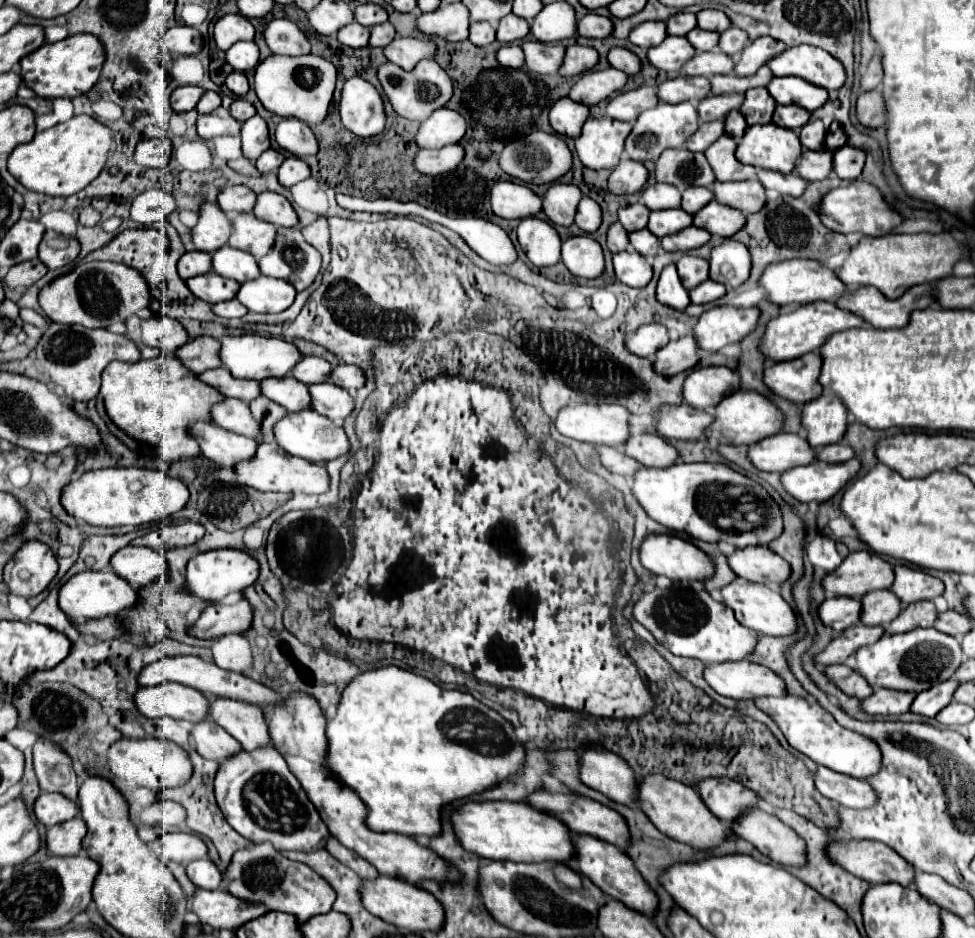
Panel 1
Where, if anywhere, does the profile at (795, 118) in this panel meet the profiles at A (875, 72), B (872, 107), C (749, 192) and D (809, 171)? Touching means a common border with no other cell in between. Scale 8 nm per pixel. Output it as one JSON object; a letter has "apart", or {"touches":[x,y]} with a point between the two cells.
{"A":"apart","B":"apart","C":"apart","D":"apart"}

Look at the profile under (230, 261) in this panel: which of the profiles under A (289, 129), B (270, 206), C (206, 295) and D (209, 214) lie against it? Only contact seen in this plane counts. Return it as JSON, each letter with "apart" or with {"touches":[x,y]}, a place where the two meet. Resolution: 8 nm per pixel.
{"A":"apart","B":"apart","C":{"touches":[226,277]},"D":{"touches":[219,248]}}

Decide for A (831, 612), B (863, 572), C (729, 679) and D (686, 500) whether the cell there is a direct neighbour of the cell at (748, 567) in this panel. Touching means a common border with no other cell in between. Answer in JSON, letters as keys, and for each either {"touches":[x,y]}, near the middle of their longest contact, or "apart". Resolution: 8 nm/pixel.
{"A":"apart","B":"apart","C":"apart","D":{"touches":[751,545]}}

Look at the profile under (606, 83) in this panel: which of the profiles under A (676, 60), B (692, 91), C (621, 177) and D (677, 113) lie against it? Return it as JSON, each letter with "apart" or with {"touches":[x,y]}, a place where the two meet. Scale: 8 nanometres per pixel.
{"A":"apart","B":"apart","C":"apart","D":"apart"}

